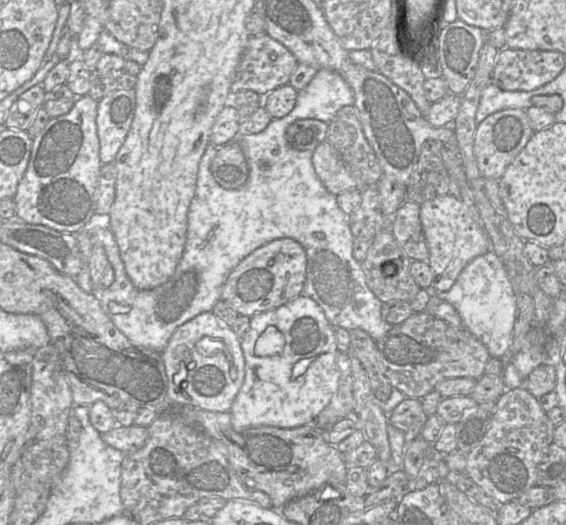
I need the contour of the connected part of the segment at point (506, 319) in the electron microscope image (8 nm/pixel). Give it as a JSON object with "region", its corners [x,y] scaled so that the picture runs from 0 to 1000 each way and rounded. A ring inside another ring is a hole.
{"region":[[[869,474],[830,497],[800,545],[770,564],[806,589],[818,621],[859,659],[866,680],[887,686],[905,651],[913,579],[890,503]]]}

